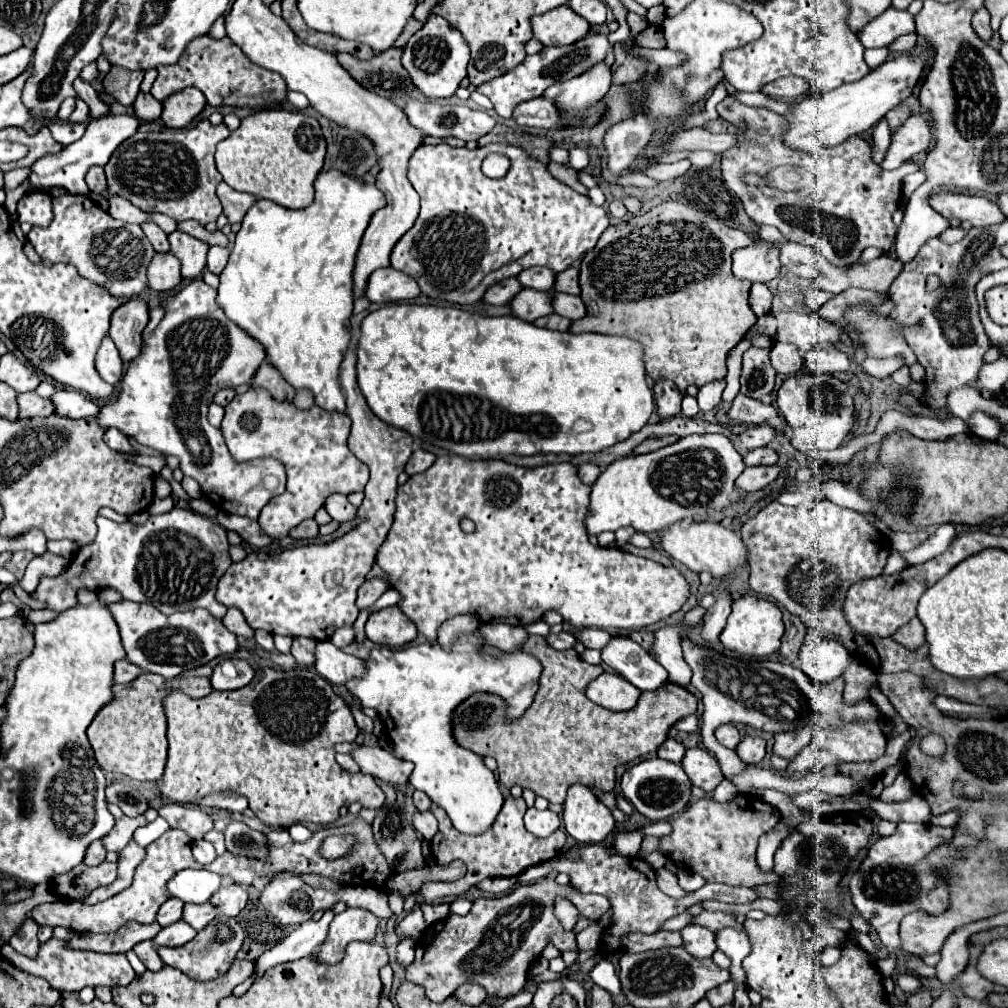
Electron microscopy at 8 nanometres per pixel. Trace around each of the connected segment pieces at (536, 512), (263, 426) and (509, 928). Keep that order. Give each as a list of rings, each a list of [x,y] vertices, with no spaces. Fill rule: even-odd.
[[[445,455],[437,457],[433,467],[427,471],[413,475],[407,479],[405,485],[397,491],[397,511],[395,521],[389,529],[389,535],[385,543],[379,547],[377,563],[385,571],[387,581],[393,589],[397,589],[403,595],[403,601],[399,607],[403,613],[417,625],[417,631],[423,633],[429,641],[437,639],[437,629],[443,621],[467,613],[473,615],[485,623],[507,623],[507,625],[527,625],[533,621],[539,621],[545,611],[555,609],[563,615],[565,623],[571,623],[571,627],[599,627],[607,631],[615,629],[645,629],[673,613],[677,613],[685,601],[689,599],[689,581],[679,573],[675,567],[663,567],[651,559],[635,557],[631,553],[623,553],[621,549],[603,549],[593,547],[587,539],[587,533],[583,531],[583,515],[587,513],[587,495],[591,493],[591,487],[585,485],[581,479],[577,479],[577,467],[573,463],[549,463],[543,467],[517,467],[511,463],[501,461],[469,461],[457,455]],[[461,519],[471,519],[477,527],[475,533],[463,533],[461,531]]]
[[[249,389],[225,407],[221,431],[233,459],[273,457],[287,469],[285,493],[273,497],[259,515],[259,525],[267,535],[283,539],[297,523],[315,517],[329,495],[349,495],[365,489],[369,467],[347,447],[349,425],[351,421],[345,413],[329,413],[317,405],[301,411],[289,401],[275,401],[265,389]]]
[[[539,879],[499,899],[481,897],[465,917],[449,915],[423,931],[415,947],[415,961],[407,967],[407,973],[413,973],[409,979],[423,983],[433,1003],[443,1003],[465,981],[475,981],[497,997],[521,993],[531,965],[541,957],[547,943],[553,943],[561,953],[577,951],[575,931],[565,931],[553,913],[555,897],[569,899],[589,921],[597,921],[611,907],[603,895],[585,895],[571,885],[559,885],[555,879]]]

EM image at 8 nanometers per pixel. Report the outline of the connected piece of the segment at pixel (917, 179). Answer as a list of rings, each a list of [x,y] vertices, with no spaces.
[[[919,170],[913,174],[910,174],[905,177],[905,185],[904,179],[902,181],[902,194],[911,194],[917,187],[919,187],[926,180],[926,175],[924,171]]]

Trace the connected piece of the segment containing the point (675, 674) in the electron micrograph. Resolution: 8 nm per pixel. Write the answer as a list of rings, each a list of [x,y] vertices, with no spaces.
[[[683,625],[675,627],[663,627],[655,633],[655,645],[653,645],[653,657],[667,669],[669,681],[687,685],[691,681],[691,669],[687,667],[681,651],[681,639],[679,631]]]

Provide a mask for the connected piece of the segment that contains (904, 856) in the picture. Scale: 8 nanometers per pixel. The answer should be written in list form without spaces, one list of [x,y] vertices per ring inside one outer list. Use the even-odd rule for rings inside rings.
[[[897,823],[897,829],[889,837],[877,839],[859,869],[849,879],[849,891],[853,905],[861,913],[861,917],[879,933],[881,943],[889,949],[889,956],[877,961],[877,968],[883,976],[891,976],[895,966],[897,953],[901,951],[899,923],[907,913],[927,911],[933,915],[941,915],[949,907],[949,891],[945,881],[933,871],[927,863],[927,851],[933,847],[951,841],[951,827],[933,827],[921,823]]]

